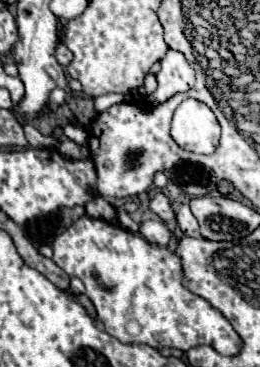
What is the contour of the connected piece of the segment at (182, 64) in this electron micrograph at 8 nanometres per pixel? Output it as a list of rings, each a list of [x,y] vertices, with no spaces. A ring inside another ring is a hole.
[[[167,51],[167,55],[161,61],[161,69],[157,73],[159,87],[153,95],[149,95],[149,105],[165,103],[169,97],[181,91],[189,91],[195,83],[195,71],[179,51]]]

